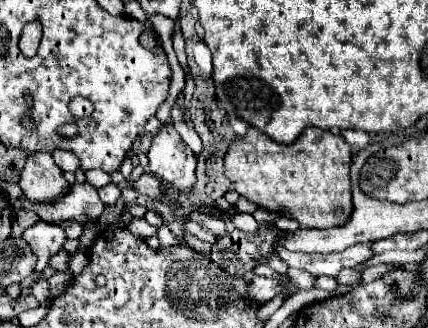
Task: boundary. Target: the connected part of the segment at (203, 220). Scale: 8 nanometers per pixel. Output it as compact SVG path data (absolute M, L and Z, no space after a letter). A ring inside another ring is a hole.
M193 212L193 216L189 216L189 220L195 220L195 222L199 222L203 228L211 230L211 232L213 232L213 234L217 234L217 236L223 236L223 234L227 234L227 230L225 230L225 224L223 224L223 220L221 220L219 216L205 216L203 212Z

